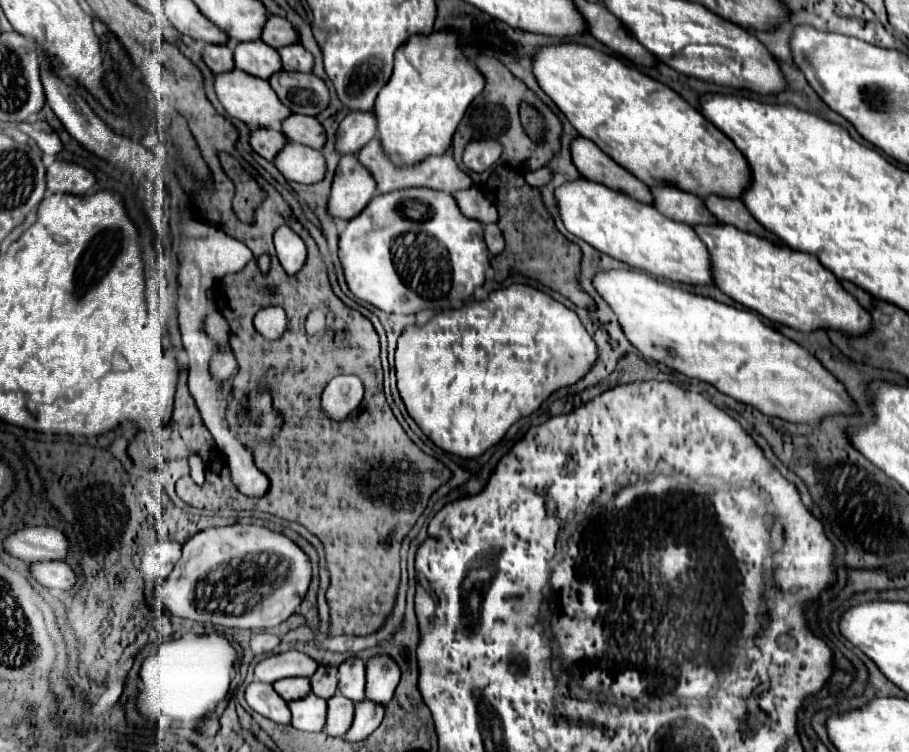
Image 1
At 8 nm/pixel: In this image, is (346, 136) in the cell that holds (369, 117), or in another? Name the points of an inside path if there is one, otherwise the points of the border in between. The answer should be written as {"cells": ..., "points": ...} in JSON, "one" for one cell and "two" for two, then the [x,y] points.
{"cells":"one","points":[[358,129]]}

